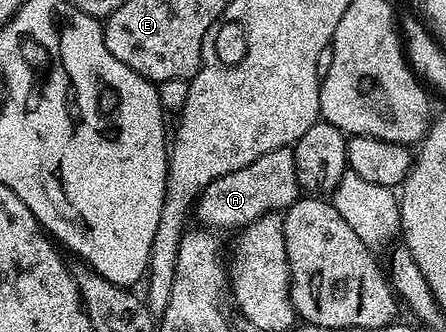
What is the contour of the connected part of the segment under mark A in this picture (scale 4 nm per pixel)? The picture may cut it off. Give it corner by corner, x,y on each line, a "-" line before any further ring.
282,147
273,149
273,153
265,153
265,157
257,157
257,161
245,165
245,169
237,169
233,173
225,173
225,177
217,177
217,181
213,181
199,194
193,207
193,215
194,218
196,215
203,222
200,224
207,229
242,229
263,215
286,212
300,195
295,152
291,147

